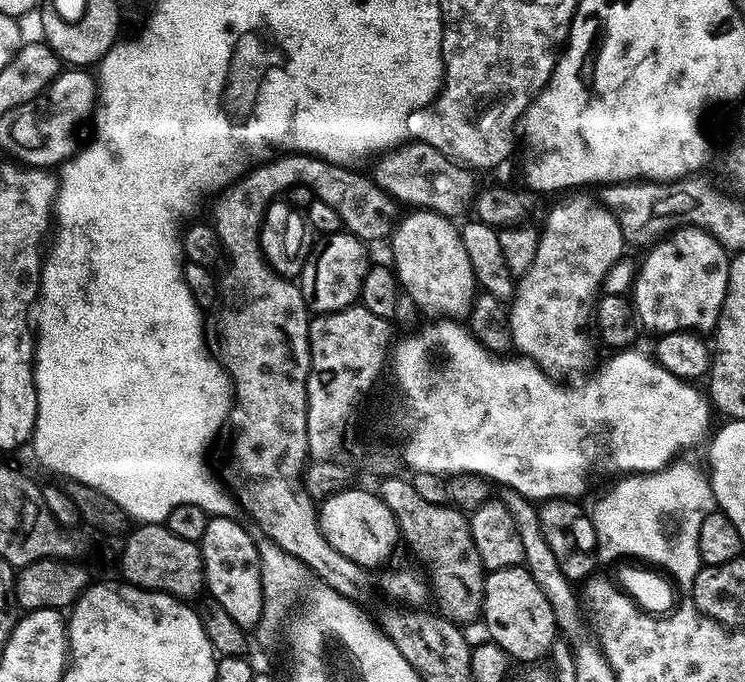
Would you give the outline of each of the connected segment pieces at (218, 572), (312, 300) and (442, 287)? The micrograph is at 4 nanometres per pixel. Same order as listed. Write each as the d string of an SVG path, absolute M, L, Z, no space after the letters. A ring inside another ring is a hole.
M212 516L206 526L206 534L198 541L202 562L204 563L204 586L207 595L218 602L218 606L226 609L226 614L238 622L246 630L259 625L264 618L264 591L260 577L260 551L257 541L252 541L252 536L232 516Z
M347 230L320 236L315 241L312 253L308 255L308 261L298 277L300 293L304 296L309 313L340 312L359 301L362 278L366 278L370 267L368 252L364 248L367 248L365 241Z
M412 210L397 223L391 237L394 271L403 295L409 296L428 318L464 318L478 295L470 254L460 237L460 228L437 212Z

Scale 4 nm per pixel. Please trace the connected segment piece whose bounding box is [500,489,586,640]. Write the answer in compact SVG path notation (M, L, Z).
M503 489L500 499L510 510L510 514L514 518L514 526L518 526L518 535L522 538L523 567L527 568L534 578L534 582L538 582L538 590L542 590L542 594L546 594L546 602L550 602L550 610L554 610L557 629L561 633L568 632L568 636L572 640L578 639L583 632L586 632L584 625L586 617L580 607L580 598L573 581L568 580L566 574L562 574L562 566L558 566L558 560L551 553L550 546L546 546L537 505L526 497L518 495L512 489Z

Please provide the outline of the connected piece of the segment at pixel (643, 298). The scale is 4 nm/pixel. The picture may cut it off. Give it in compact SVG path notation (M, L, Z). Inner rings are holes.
M680 228L663 240L647 249L644 264L639 265L636 283L633 284L630 299L636 310L637 321L644 324L655 334L665 332L694 332L697 334L711 333L716 327L722 302L726 298L728 285L729 253L708 232L700 228Z

